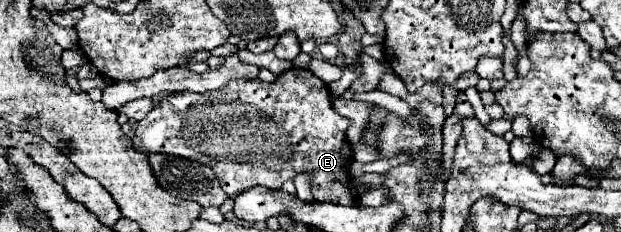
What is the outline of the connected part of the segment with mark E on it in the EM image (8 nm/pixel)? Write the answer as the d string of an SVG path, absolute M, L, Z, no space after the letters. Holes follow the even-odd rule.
M291 68L289 72L277 76L277 80L271 84L261 82L259 78L231 80L223 88L203 94L187 92L187 90L165 94L159 100L159 104L141 122L137 122L133 148L145 154L171 154L171 156L183 156L189 160L203 162L205 166L213 168L213 172L221 182L221 188L227 192L229 198L237 198L237 194L253 186L267 186L271 190L277 190L283 186L285 180L291 180L297 174L305 172L311 176L311 192L317 202L355 206L357 196L353 194L353 190L347 188L349 164L353 160L351 144L345 138L347 126L349 120L331 108L327 84L317 76L313 76L309 70ZM265 98L269 98L271 108L267 108ZM235 124L237 126L251 124L251 130L233 130L231 126Z

